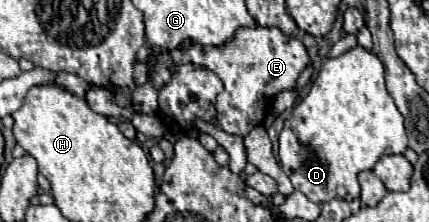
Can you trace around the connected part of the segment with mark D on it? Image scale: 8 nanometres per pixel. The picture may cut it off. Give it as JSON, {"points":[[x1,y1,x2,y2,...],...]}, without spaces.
{"points":[[354,47,340,57,326,59,318,77,312,83,310,93,294,107,290,119,284,123,280,133,280,163,284,173,290,177,296,191,302,191,314,203,326,203,332,199,352,201,360,197,358,173,374,169,374,163,384,155,402,155,408,147,408,137,404,131,404,119,386,91,384,67,380,59,362,49]]}

